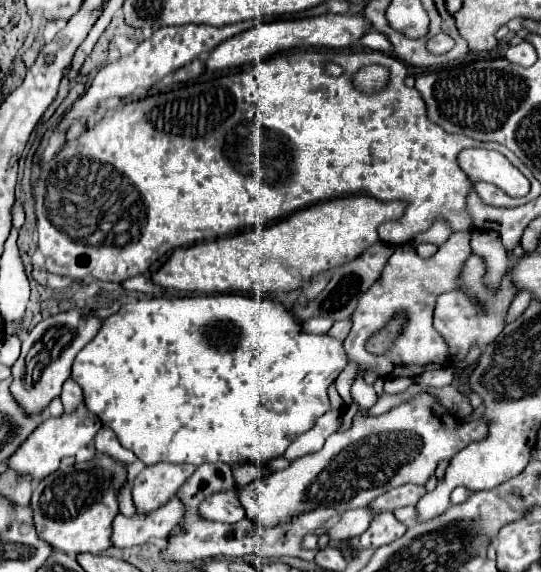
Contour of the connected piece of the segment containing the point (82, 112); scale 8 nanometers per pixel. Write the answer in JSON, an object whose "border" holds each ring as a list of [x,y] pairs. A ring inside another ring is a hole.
{"border":[[[245,20],[239,24],[227,24],[223,28],[215,28],[215,26],[203,26],[203,24],[183,24],[183,26],[165,26],[159,28],[151,34],[151,38],[143,40],[137,50],[129,56],[119,58],[117,62],[107,64],[105,68],[101,68],[97,72],[97,76],[93,78],[93,82],[89,84],[89,88],[73,102],[71,110],[63,116],[63,120],[57,124],[59,132],[69,132],[69,128],[77,122],[83,122],[83,126],[91,120],[91,116],[97,114],[101,102],[105,102],[107,98],[127,98],[131,96],[137,88],[151,88],[155,82],[159,82],[161,78],[165,78],[167,74],[175,72],[177,68],[185,66],[187,62],[199,58],[201,54],[213,50],[219,42],[251,28],[257,26],[257,20]]]}

